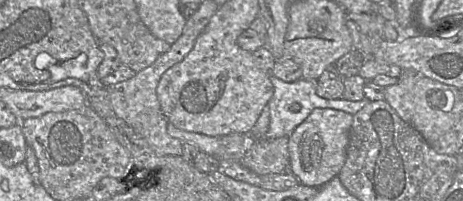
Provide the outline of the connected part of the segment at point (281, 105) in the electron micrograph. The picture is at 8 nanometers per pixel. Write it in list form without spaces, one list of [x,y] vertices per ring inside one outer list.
[[[270,73],[269,79],[273,85],[274,93],[268,103],[270,123],[265,138],[289,137],[293,130],[300,125],[315,108],[336,109],[354,115],[369,102],[366,98],[360,101],[349,101],[344,98],[334,100],[321,98],[316,93],[316,81],[310,81],[304,78],[289,83],[280,80]]]

